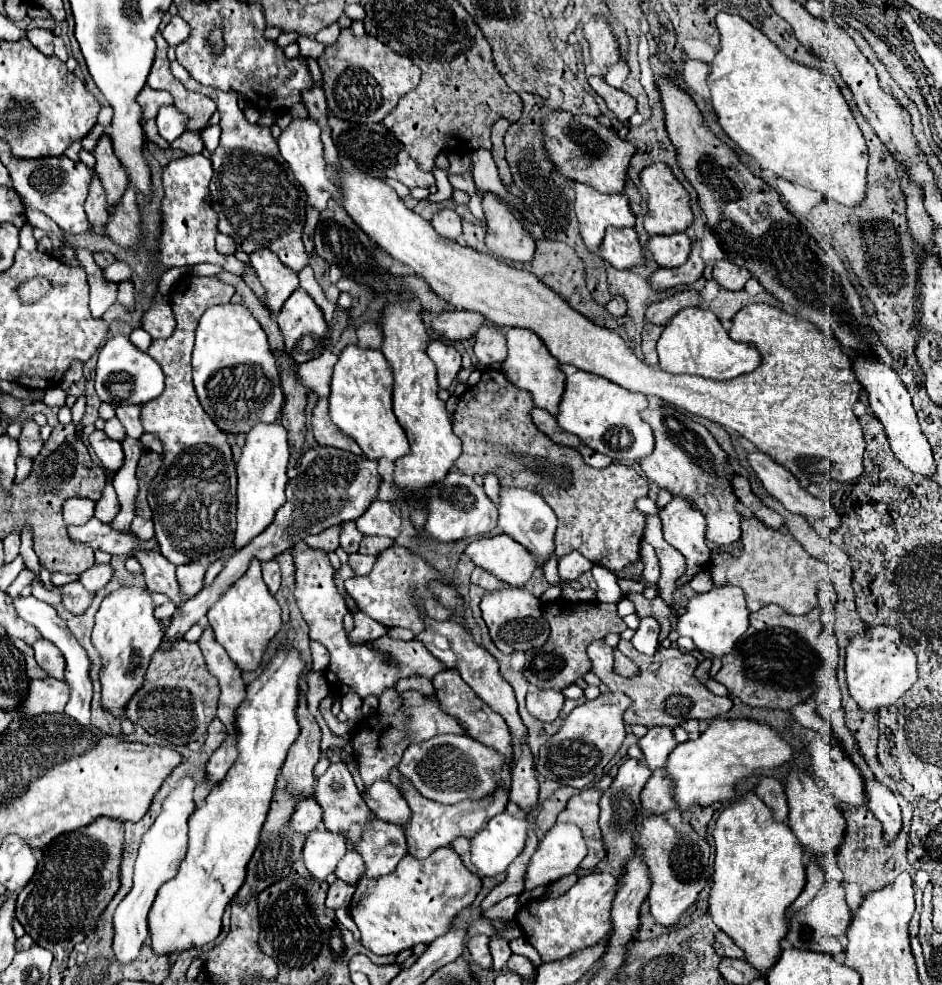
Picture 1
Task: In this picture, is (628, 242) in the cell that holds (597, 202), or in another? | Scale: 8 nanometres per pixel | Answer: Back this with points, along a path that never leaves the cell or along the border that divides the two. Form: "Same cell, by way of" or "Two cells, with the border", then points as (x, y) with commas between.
Two cells, with the border (599, 254), (599, 250), (602, 246), (602, 241), (604, 240), (604, 235), (607, 228), (634, 228)

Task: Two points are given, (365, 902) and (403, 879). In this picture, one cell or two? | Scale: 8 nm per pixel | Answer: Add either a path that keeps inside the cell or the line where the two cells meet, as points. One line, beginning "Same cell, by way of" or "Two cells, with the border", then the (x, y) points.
Same cell, by way of (387, 900)

